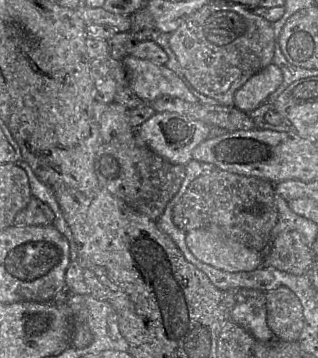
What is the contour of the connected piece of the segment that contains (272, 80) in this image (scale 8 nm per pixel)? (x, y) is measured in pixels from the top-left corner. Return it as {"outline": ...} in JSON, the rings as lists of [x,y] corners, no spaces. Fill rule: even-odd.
{"outline":[[[271,63],[253,75],[234,95],[234,106],[246,113],[259,108],[283,82],[281,69]]]}

